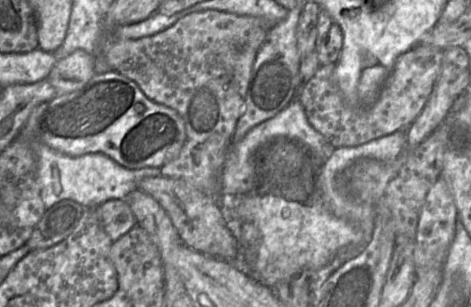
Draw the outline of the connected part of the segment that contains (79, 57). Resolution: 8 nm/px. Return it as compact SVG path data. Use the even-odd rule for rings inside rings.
M78 49L66 58L57 60L47 79L57 95L65 95L82 89L95 74L95 58Z

